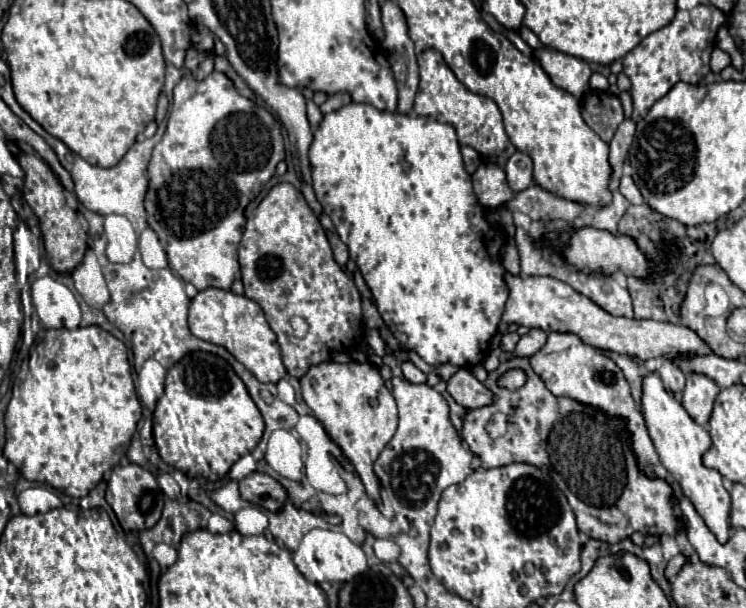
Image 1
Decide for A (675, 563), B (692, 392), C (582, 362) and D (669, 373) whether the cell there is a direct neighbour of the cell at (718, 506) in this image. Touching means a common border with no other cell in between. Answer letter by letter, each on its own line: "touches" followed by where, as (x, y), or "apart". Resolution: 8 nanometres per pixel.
A: apart
B: touches (690, 416)
C: touches (653, 444)
D: touches (663, 383)

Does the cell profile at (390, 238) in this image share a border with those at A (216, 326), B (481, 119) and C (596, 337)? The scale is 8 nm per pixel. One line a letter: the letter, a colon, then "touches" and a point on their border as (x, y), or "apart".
A: apart
B: touches (440, 122)
C: touches (507, 298)

